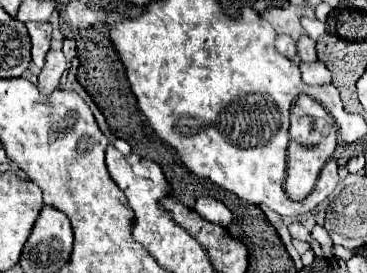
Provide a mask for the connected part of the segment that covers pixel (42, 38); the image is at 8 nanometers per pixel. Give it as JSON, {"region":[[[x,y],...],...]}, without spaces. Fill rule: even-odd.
{"region":[[[27,22],[25,26],[27,26],[29,36],[31,36],[33,64],[37,68],[43,68],[45,54],[49,50],[49,42],[51,42],[51,24],[49,22]]]}

